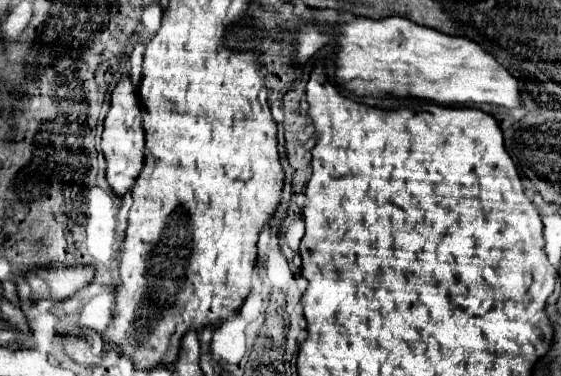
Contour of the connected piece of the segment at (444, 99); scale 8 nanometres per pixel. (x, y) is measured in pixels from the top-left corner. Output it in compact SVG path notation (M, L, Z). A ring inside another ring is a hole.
M358 17L352 23L340 25L338 35L338 55L336 55L336 83L354 91L358 97L371 95L382 97L386 93L398 97L420 97L434 101L438 105L464 105L464 103L494 103L502 107L522 107L522 95L518 89L518 79L512 77L490 53L486 53L476 41L466 37L452 37L440 33L432 27L418 25L404 17L386 19L366 19Z

